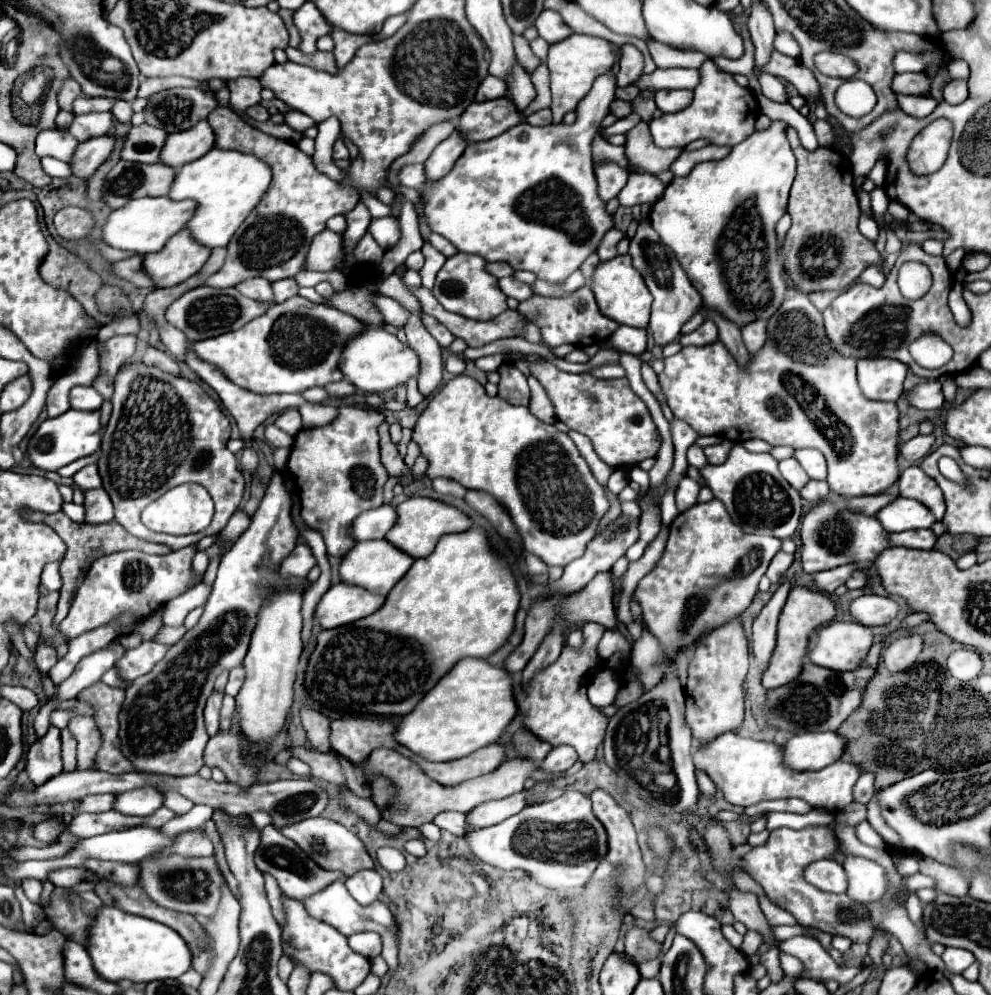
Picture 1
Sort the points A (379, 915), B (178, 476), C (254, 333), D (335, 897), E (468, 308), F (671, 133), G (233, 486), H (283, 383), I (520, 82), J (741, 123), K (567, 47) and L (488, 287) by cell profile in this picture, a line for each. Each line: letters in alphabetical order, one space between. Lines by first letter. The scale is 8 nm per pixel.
A D
B G
C H
E L
F J
I
K

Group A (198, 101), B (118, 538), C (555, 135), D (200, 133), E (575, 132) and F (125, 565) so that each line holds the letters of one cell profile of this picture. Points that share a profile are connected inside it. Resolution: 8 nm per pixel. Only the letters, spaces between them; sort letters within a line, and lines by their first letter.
A
B
C E
D
F

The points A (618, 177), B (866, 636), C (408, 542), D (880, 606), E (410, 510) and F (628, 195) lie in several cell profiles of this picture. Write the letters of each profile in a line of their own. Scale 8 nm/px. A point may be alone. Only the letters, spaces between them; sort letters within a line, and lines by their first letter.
A
B
C E
D
F

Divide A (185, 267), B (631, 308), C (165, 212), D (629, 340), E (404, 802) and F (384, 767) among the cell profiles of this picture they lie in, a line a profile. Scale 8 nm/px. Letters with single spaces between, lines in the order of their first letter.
A
B
C
D
E F

